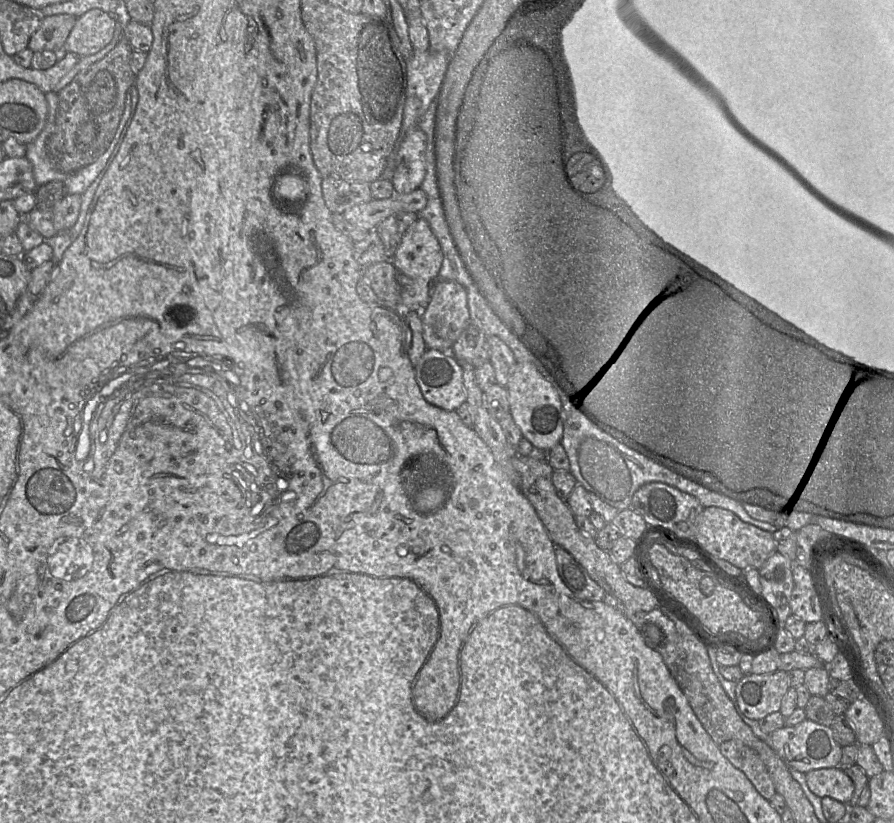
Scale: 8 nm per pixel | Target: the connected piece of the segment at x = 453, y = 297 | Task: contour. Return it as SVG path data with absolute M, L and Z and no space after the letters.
M438 281L420 313L427 348L450 351L470 324L467 292L455 281Z

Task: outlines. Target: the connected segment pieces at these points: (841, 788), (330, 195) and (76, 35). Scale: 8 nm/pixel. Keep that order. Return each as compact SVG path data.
M842 766L812 770L806 774L806 782L818 797L832 798L842 804L848 804L854 793L854 783Z
M322 178L321 186L324 201L332 213L343 214L349 208L373 199L368 183Z
M101 9L89 10L84 15L77 18L64 44L64 52L76 53L80 57L99 52L112 41L117 25L118 20L115 15L106 13Z

